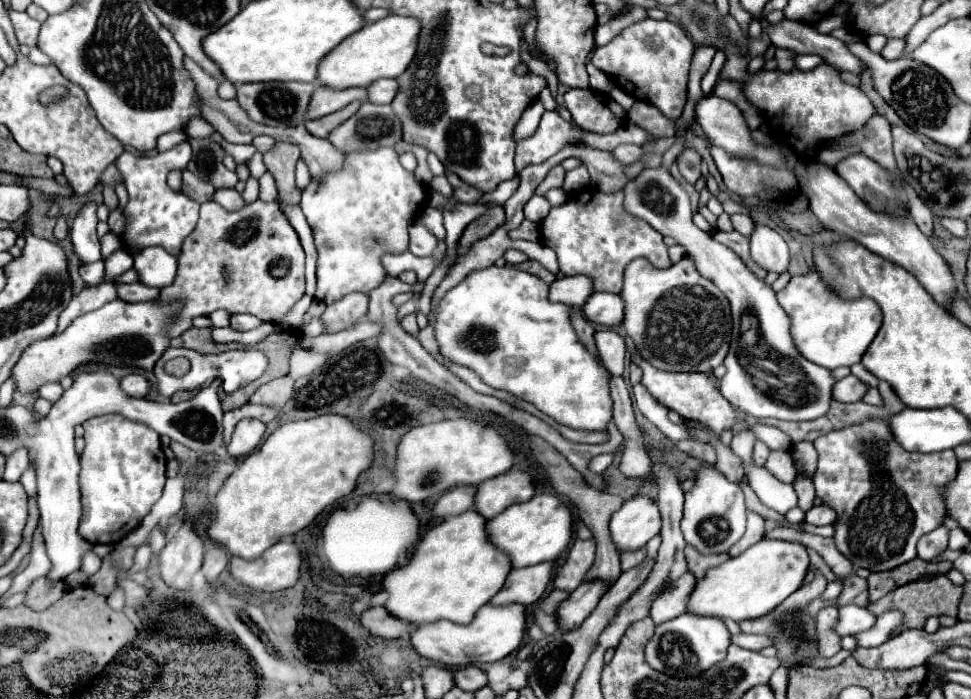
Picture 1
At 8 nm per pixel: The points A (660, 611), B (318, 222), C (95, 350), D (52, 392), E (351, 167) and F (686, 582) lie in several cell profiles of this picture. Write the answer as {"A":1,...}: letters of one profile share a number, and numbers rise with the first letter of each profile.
{"A":1,"B":2,"C":3,"D":4,"E":2,"F":1}

